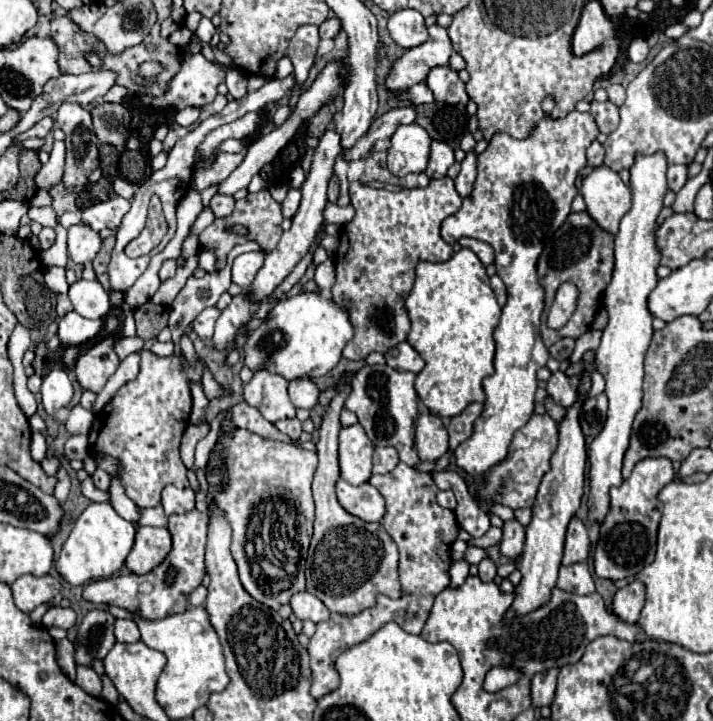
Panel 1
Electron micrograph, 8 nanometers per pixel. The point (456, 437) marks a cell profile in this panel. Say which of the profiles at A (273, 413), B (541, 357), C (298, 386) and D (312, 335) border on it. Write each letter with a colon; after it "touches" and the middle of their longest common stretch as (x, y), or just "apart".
A: apart
B: touches (473, 428)
C: apart
D: apart

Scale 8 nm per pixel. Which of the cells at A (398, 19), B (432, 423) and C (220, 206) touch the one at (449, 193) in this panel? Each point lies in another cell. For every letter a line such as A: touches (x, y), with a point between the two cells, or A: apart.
A: apart
B: apart
C: apart

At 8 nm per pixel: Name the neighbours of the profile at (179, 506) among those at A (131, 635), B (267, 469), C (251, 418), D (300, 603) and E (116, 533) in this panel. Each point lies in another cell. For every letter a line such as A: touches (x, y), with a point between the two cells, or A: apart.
A: apart
B: apart
C: apart
D: apart
E: apart

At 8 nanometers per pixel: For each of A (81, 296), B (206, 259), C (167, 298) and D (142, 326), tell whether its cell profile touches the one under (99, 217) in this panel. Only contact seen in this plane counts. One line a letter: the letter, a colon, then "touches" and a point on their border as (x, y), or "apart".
A: apart
B: apart
C: apart
D: apart

